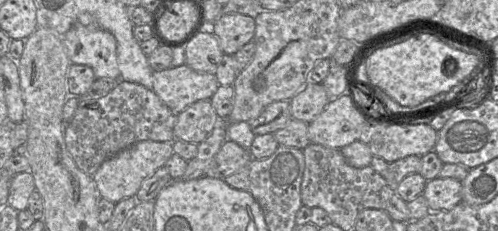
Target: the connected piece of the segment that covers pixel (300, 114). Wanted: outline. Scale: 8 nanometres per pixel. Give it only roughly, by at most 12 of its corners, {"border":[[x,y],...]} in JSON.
{"border":[[308,82],[290,100],[292,118],[310,123],[331,98]]}

